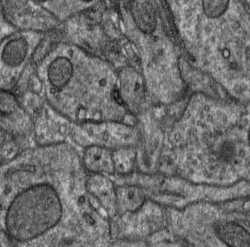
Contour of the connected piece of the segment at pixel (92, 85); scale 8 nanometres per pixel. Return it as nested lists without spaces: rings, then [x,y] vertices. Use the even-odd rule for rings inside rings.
[[[65,39],[60,41],[36,65],[36,75],[43,83],[43,96],[59,113],[72,123],[83,121],[121,122],[127,108],[119,96],[118,71],[102,56],[93,56]],[[85,108],[87,114],[79,119],[77,112]]]

